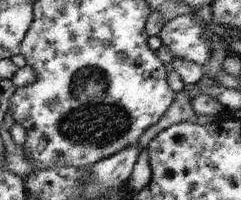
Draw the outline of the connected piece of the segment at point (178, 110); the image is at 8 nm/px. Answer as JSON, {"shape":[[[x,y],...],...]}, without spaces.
{"shape":[[[183,89],[177,94],[177,98],[172,102],[167,114],[155,126],[148,129],[147,133],[140,138],[137,146],[140,152],[145,149],[163,129],[169,128],[175,123],[183,121],[210,122],[210,118],[200,118],[200,116],[193,112],[191,100],[192,98],[187,95],[186,89]]]}

